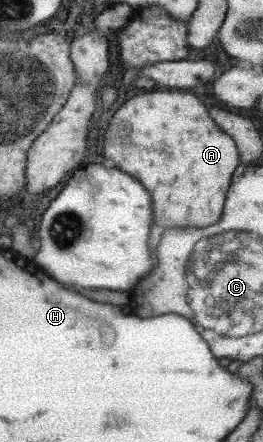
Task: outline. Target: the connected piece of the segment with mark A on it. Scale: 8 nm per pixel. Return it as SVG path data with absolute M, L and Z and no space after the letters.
M177 90L151 91L131 97L113 113L105 133L109 135L103 137L103 157L111 159L119 171L135 175L135 179L139 179L139 183L143 183L143 187L151 191L151 199L155 199L155 225L202 228L221 218L231 173L239 165L239 153L235 151L235 145L229 135L225 135L211 121L205 111L205 105L201 105L193 94Z

